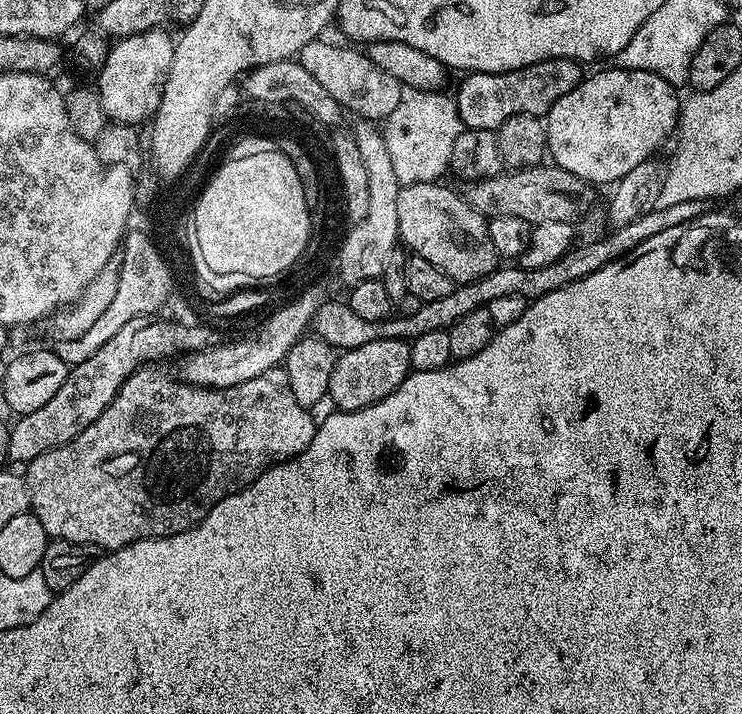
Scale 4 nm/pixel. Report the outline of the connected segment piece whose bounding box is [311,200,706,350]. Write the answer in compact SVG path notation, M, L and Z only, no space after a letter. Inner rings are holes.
M691 200L690 202L678 202L674 206L657 206L652 211L634 218L621 228L612 228L609 236L600 236L589 244L579 243L569 250L558 262L550 262L550 266L538 266L537 268L504 268L497 266L490 274L478 278L474 282L456 284L442 298L425 300L418 306L418 311L409 316L393 314L387 320L369 322L366 318L354 314L346 302L340 304L336 300L329 299L320 305L312 318L311 327L315 335L321 336L325 342L337 350L347 350L366 346L366 342L378 342L379 340L417 340L422 334L430 330L449 329L458 322L458 318L466 318L474 310L487 306L494 302L494 298L503 298L505 294L522 294L529 302L542 298L546 294L554 294L554 290L562 290L570 282L585 280L594 270L602 270L610 262L622 258L634 246L646 242L646 238L654 238L654 234L662 234L662 230L670 230L670 226L682 226L694 218L704 215L706 204L703 200Z

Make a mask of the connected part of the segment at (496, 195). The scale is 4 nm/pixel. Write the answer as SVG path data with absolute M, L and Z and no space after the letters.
M551 162L538 164L535 168L502 170L497 176L471 181L465 188L468 189L463 189L464 199L483 216L526 218L533 226L542 222L576 222L579 216L591 210L597 192L588 181L578 178L578 174L570 174L570 170L557 168Z

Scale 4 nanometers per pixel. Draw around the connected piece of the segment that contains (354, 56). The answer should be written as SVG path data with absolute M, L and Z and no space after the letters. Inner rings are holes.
M324 38L311 40L309 44L302 46L298 53L299 64L310 72L322 84L326 90L326 94L330 94L330 98L334 98L345 113L356 115L360 120L370 120L373 122L383 121L394 110L394 106L398 106L402 85L390 74L386 74L386 70L378 70L378 66L374 66L374 62L370 62L367 51L358 49L356 46L348 46L352 48L343 48L340 44L327 44Z

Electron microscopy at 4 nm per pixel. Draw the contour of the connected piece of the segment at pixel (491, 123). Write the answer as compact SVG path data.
M550 58L537 64L531 64L517 72L470 72L463 77L460 89L454 92L456 109L460 123L464 128L499 130L506 118L514 114L530 114L541 118L547 117L548 111L562 98L579 86L586 72L581 61L570 58Z

